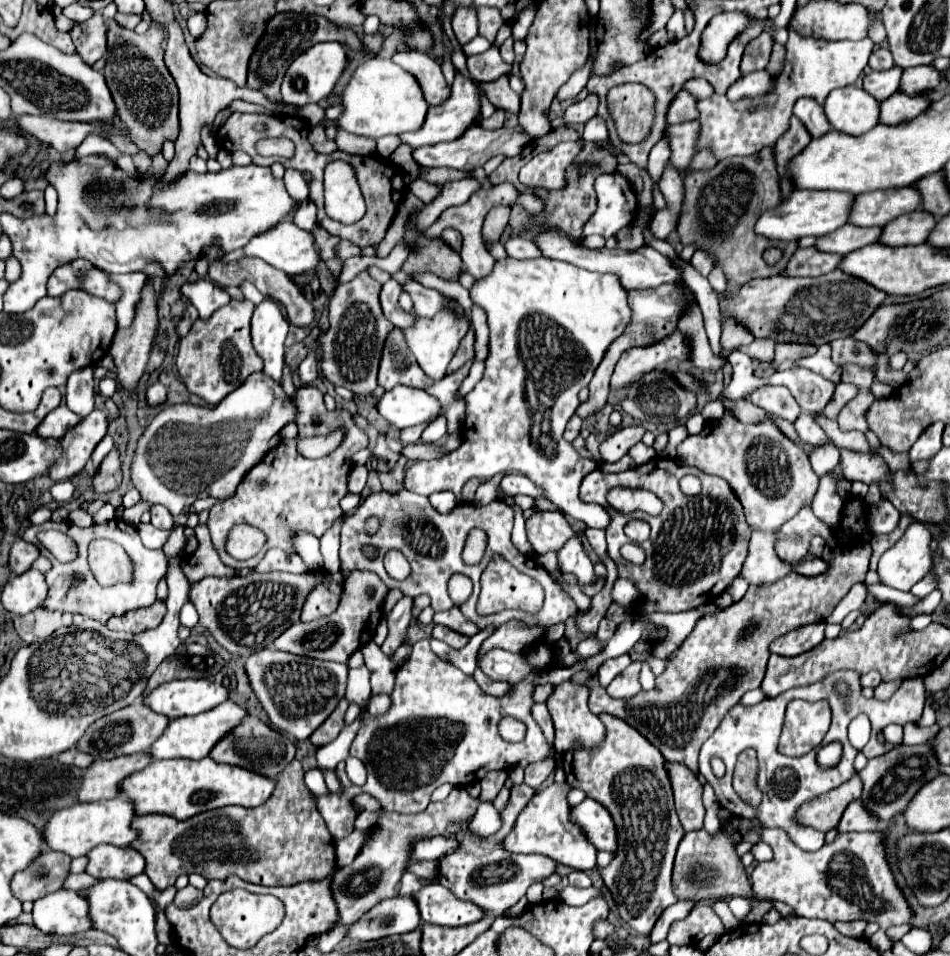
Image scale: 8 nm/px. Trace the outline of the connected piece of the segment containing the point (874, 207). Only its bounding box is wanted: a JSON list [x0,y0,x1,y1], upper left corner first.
[848,189,918,227]

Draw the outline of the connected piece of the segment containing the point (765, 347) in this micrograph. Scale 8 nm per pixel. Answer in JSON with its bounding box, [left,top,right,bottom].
[740,339,774,361]

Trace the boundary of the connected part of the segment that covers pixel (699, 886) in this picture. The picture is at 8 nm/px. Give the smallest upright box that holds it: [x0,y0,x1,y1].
[672,819,750,901]

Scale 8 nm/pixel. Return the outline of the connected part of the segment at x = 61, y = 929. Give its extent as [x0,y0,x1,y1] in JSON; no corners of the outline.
[34,891,90,935]

